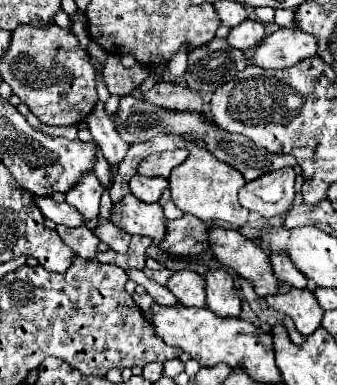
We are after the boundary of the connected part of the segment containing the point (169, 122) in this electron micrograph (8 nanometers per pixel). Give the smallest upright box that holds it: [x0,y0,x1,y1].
[117,95,297,181]

